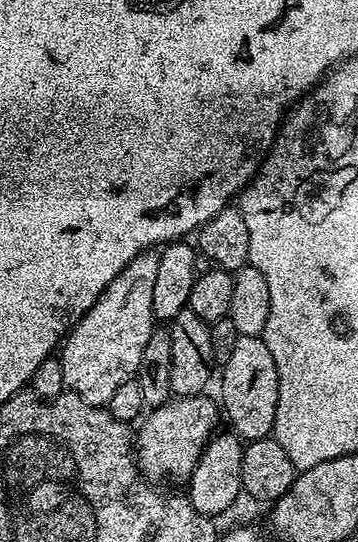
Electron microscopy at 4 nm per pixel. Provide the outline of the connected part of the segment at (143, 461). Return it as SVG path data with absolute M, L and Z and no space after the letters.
M208 394L199 396L176 396L168 403L151 409L143 417L134 436L134 455L136 466L149 481L160 480L187 481L191 477L194 466L198 466L198 458L204 452L214 433L216 423L222 420L222 412L217 401Z

